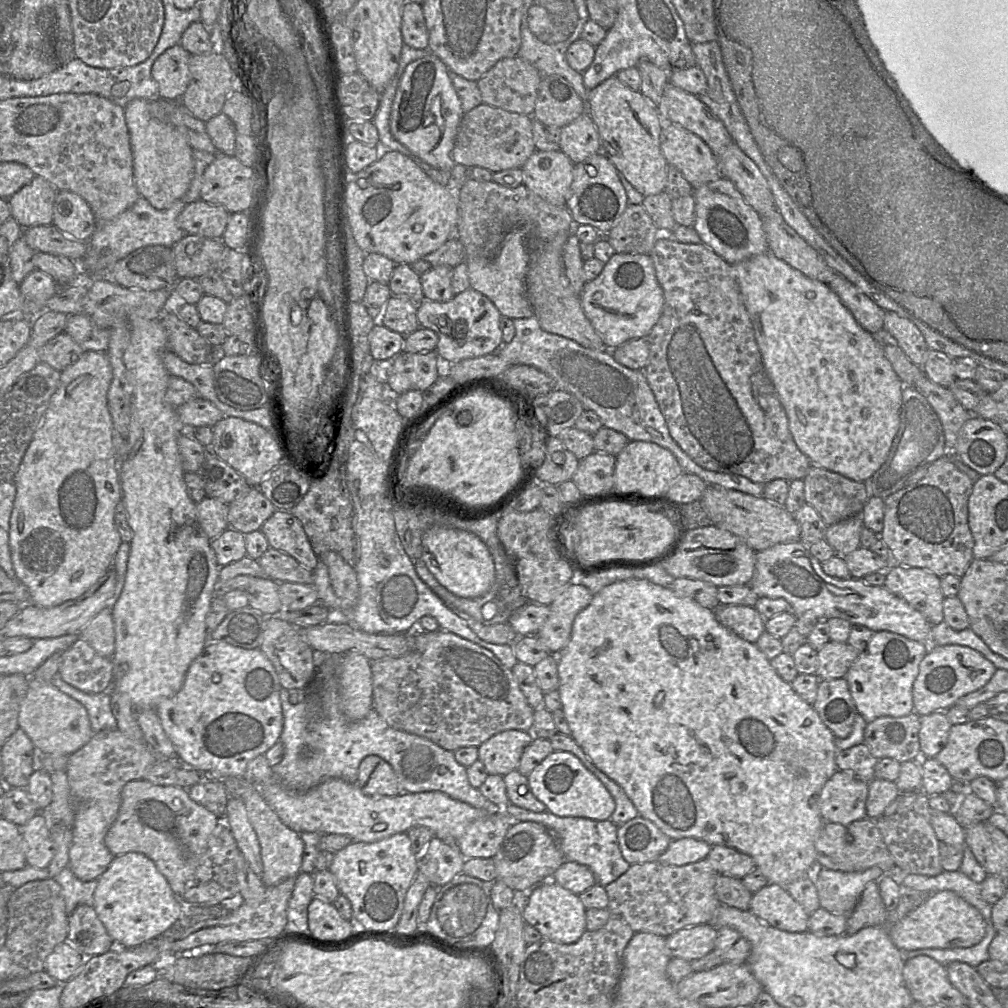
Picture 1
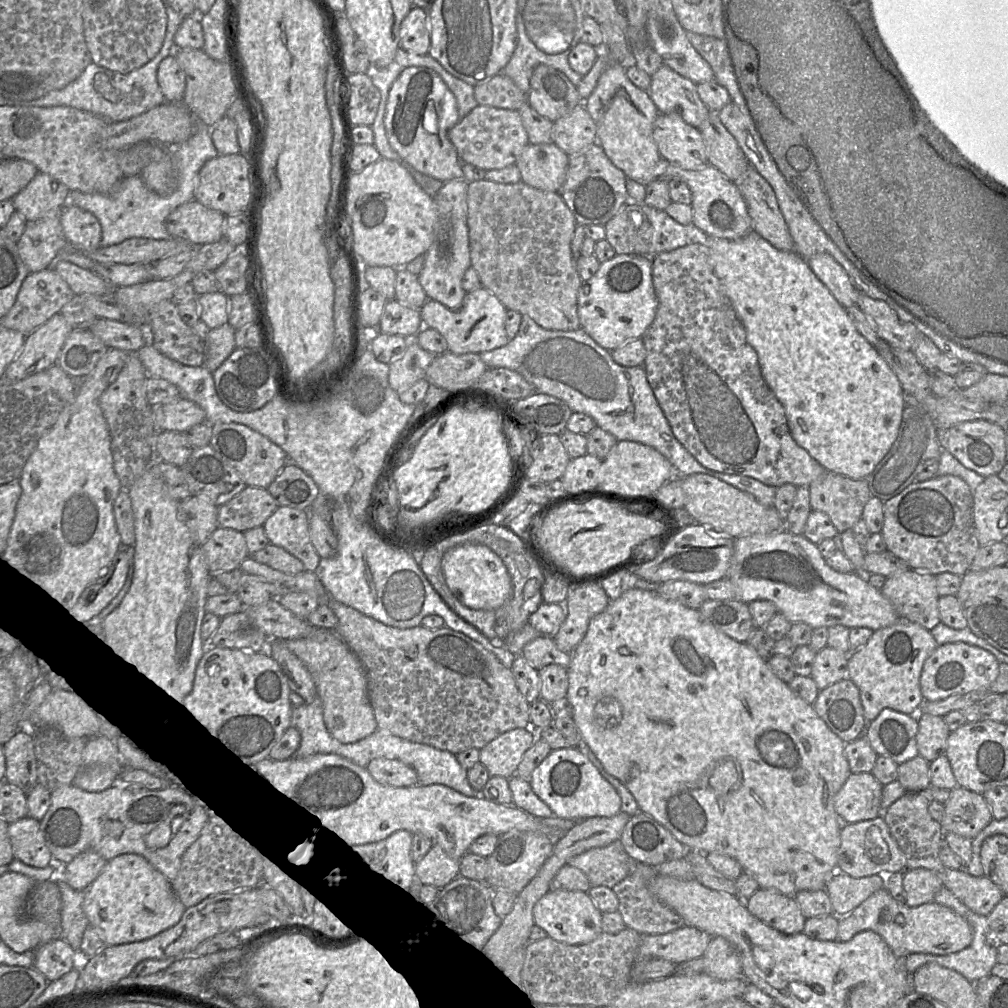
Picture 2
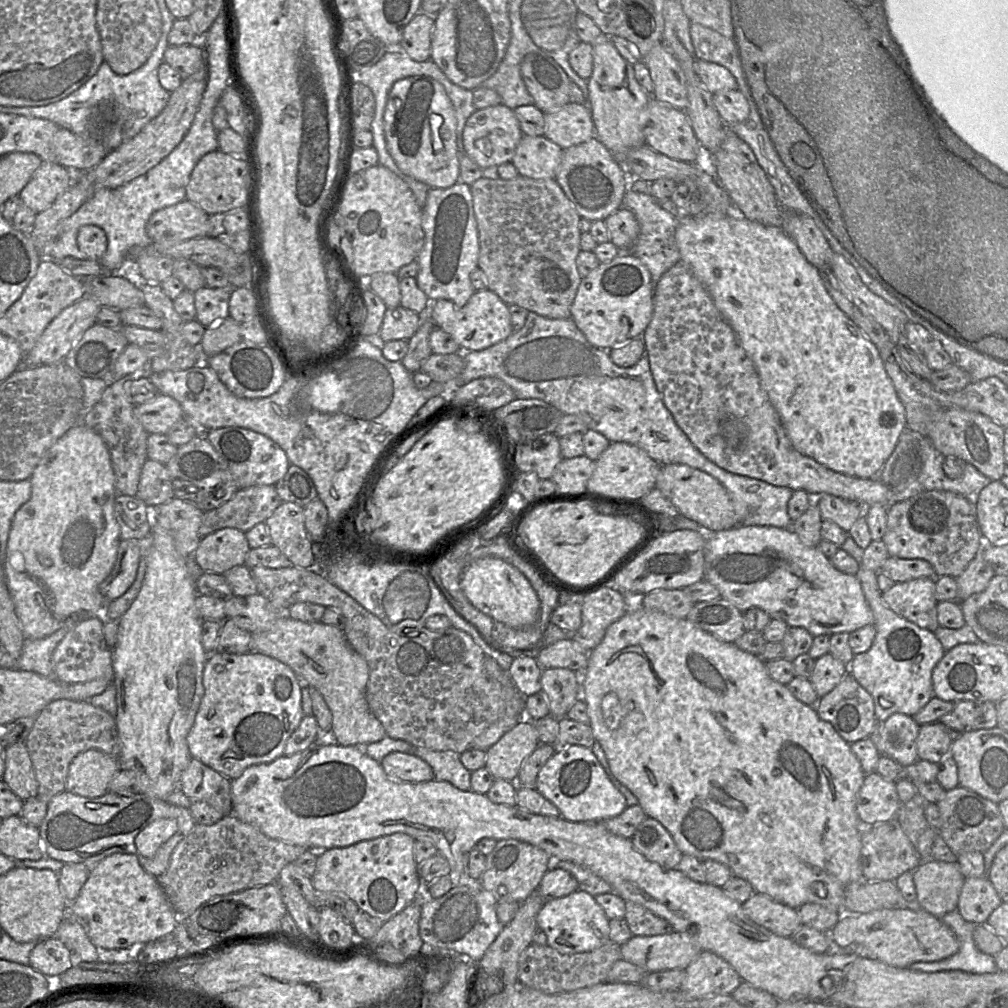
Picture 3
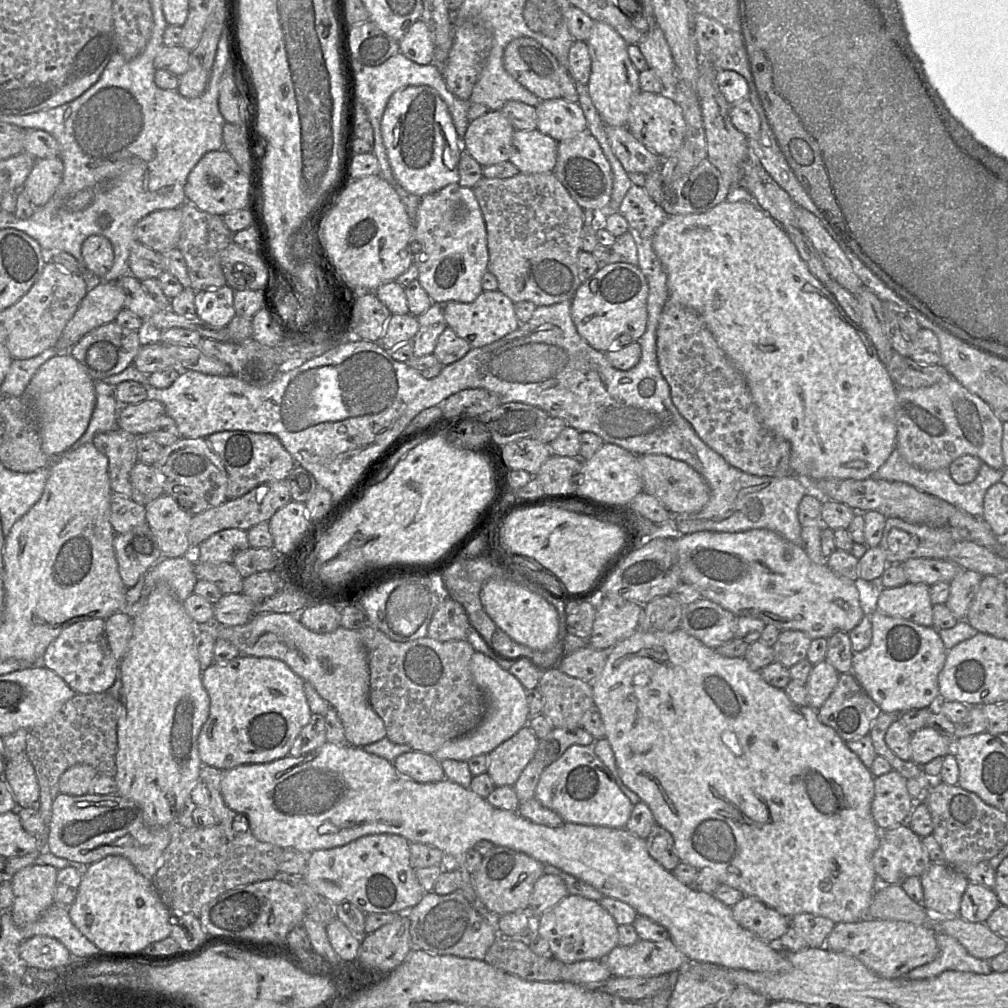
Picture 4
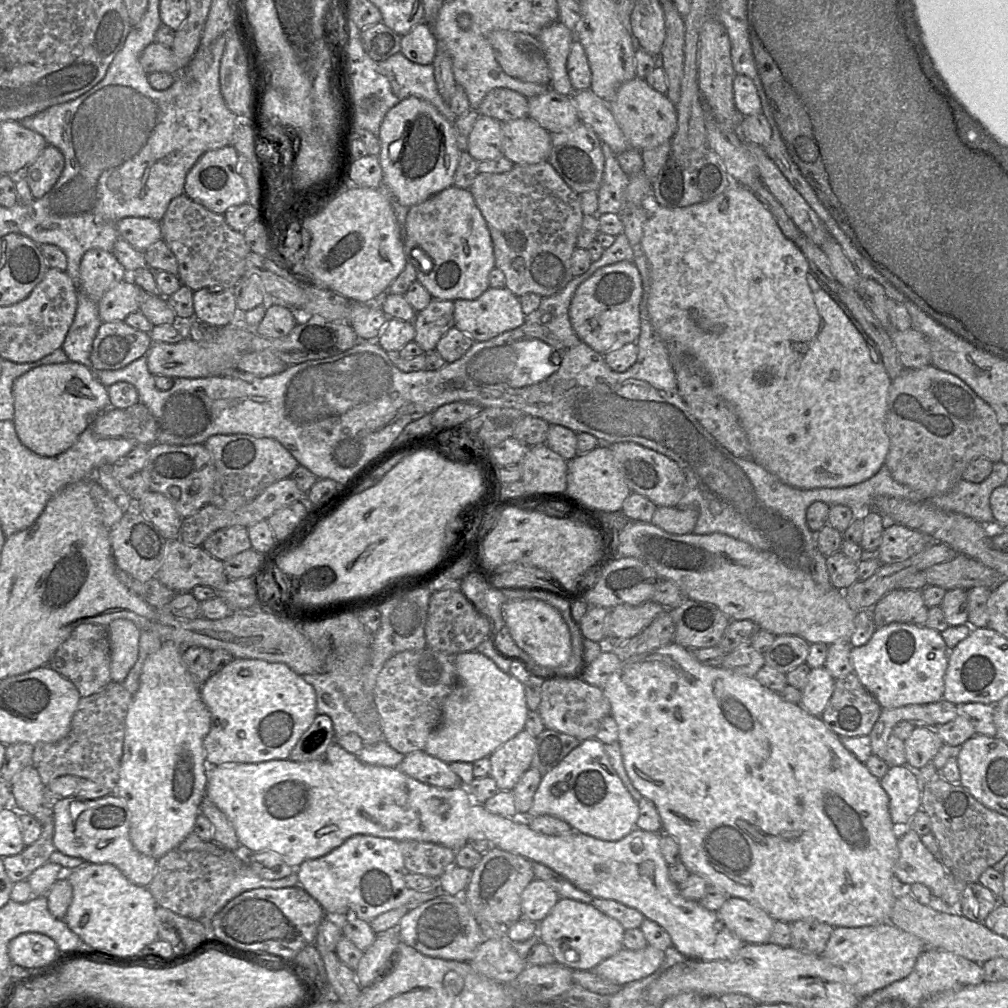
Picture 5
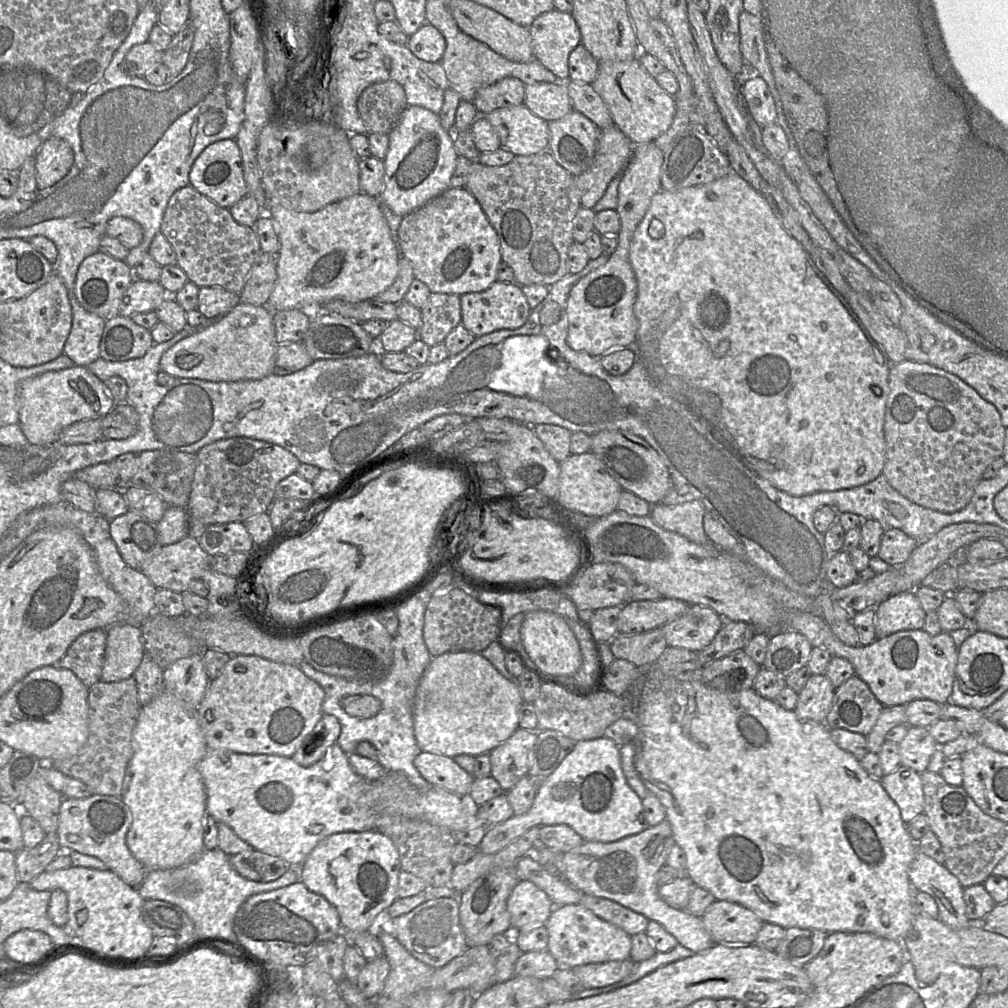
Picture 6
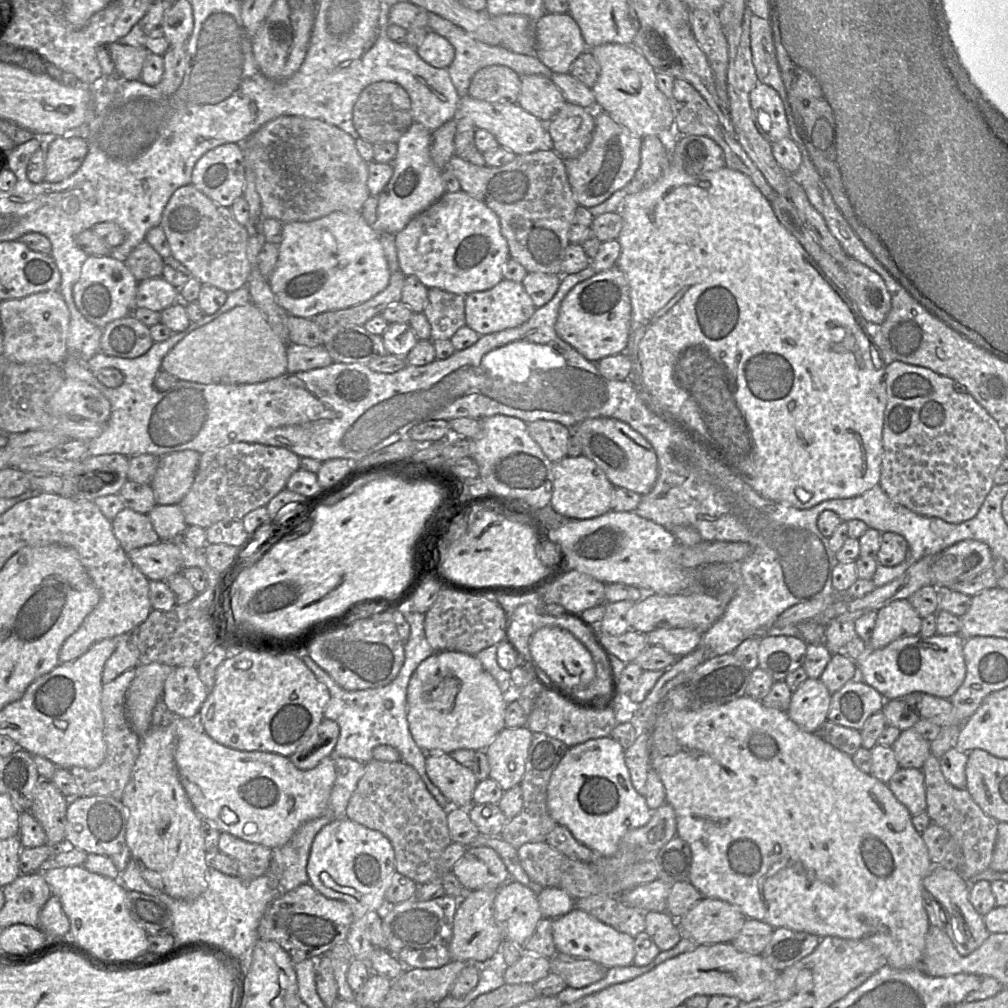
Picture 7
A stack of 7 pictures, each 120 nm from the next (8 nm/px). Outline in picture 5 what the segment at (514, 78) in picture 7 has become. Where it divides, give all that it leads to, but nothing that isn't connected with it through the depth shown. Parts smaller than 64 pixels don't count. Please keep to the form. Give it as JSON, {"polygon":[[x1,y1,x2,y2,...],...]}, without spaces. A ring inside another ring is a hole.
{"polygon":[[495,88,486,94,477,111,501,122,527,117,528,98,511,89]]}

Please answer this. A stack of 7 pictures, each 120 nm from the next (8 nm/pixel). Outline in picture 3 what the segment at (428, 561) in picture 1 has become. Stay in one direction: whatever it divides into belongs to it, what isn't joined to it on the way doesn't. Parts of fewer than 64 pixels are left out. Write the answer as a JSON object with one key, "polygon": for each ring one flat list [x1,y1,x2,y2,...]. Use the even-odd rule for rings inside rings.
{"polygon":[[485,557,468,564,462,573,462,591,474,607,512,628,527,628,539,616,540,601,529,580,506,561]]}

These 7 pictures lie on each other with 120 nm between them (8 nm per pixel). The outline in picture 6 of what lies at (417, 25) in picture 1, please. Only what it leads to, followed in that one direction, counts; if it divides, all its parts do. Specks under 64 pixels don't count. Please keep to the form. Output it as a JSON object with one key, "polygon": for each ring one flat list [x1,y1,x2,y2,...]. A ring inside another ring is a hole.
{"polygon":[[425,22,415,34,409,37,407,46,417,58,436,63,442,59,446,42,438,29]]}

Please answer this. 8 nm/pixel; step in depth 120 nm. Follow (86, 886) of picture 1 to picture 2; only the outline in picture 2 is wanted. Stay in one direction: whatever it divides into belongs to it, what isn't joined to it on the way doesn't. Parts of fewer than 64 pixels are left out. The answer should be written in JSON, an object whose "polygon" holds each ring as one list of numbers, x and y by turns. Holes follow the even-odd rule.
{"polygon":[[63,878,56,880,61,893,61,938,78,952,83,933,89,925,82,909,86,890,73,889]]}

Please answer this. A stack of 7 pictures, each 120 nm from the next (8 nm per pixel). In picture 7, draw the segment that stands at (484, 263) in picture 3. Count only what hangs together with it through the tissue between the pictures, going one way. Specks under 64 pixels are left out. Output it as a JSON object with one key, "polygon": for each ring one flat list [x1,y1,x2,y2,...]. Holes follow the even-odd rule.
{"polygon":[[550,148,545,150,538,150,538,151,527,153,527,154,516,155,513,161,499,167,490,167,486,165,477,166,459,157,458,155,453,155,451,159,449,160,447,167,445,169,449,169,452,171,452,173,455,175,455,177,459,181,462,191,465,191,473,198,484,203,487,207,489,207,492,211,494,211,495,214,498,216,501,233,508,243,510,258,520,263,527,270,528,273,540,272,540,273,547,273,547,274,560,274,561,263,564,258,564,253,565,253,566,247,570,244,569,242,570,225,574,218,575,211,577,207,579,206,579,204,577,203,575,199,575,196,573,195,571,186,569,184,568,175,567,175,564,162,565,160,558,153,556,153,552,148]]}

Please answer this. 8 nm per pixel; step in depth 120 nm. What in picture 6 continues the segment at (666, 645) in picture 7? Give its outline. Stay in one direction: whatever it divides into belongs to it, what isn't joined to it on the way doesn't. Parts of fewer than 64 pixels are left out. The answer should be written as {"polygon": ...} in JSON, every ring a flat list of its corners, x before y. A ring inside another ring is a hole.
{"polygon":[[699,604,690,605,688,610,678,618,664,624,660,628,670,647,684,648,699,652,707,647,724,624,724,618,713,609]]}

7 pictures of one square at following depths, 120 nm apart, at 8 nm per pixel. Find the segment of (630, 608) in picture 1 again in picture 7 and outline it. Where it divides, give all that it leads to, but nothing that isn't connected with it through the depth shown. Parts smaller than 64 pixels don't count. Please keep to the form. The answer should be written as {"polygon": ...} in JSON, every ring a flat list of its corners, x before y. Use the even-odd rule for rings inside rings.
{"polygon":[[744,695,724,705,702,711,660,710,650,731,650,768,661,779,666,801,675,812,677,836,684,840,692,853,689,882,705,898,716,898,737,906,749,919,769,924,774,929,789,928,819,936,835,936,862,940,877,948,895,969,917,969,925,948,930,927,923,906,923,878,931,871,927,847,912,824,912,815,895,797,887,783,864,773,847,755,821,739,815,733,802,730,783,712,766,707,761,701]]}

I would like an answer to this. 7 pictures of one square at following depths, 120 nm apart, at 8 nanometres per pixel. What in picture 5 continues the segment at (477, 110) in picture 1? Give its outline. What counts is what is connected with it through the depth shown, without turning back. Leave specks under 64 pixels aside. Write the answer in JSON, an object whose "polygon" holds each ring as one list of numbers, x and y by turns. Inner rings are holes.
{"polygon":[[480,115,468,136,467,152,478,162,503,156,502,122]]}

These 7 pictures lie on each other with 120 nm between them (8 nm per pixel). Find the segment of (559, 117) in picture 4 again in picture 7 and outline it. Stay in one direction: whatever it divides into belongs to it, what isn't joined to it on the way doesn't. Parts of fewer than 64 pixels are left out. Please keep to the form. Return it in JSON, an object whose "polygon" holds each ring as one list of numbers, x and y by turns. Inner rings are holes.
{"polygon":[[542,75,521,76,517,104,544,123,548,123,566,99,550,78]]}

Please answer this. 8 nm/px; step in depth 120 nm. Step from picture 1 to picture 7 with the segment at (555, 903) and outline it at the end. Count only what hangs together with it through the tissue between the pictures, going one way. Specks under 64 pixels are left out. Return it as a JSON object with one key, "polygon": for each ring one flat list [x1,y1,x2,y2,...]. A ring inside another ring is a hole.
{"polygon":[[577,907,561,917,552,919,552,934,557,953,592,960,607,969,633,964,634,938,601,922]]}

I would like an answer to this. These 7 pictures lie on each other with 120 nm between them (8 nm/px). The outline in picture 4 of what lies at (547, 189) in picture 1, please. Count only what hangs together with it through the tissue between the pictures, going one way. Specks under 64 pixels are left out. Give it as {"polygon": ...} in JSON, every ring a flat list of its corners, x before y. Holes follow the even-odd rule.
{"polygon":[[537,128,533,130,515,130,509,161,521,173,553,172,557,161,558,143]]}

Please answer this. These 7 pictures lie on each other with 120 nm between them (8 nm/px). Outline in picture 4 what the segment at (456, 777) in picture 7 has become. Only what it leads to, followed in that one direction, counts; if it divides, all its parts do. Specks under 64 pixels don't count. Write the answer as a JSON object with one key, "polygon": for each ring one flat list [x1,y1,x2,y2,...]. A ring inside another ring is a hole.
{"polygon":[[414,750,402,753,393,761,393,766,403,777,418,783,435,783,445,779,440,761,432,754]]}

